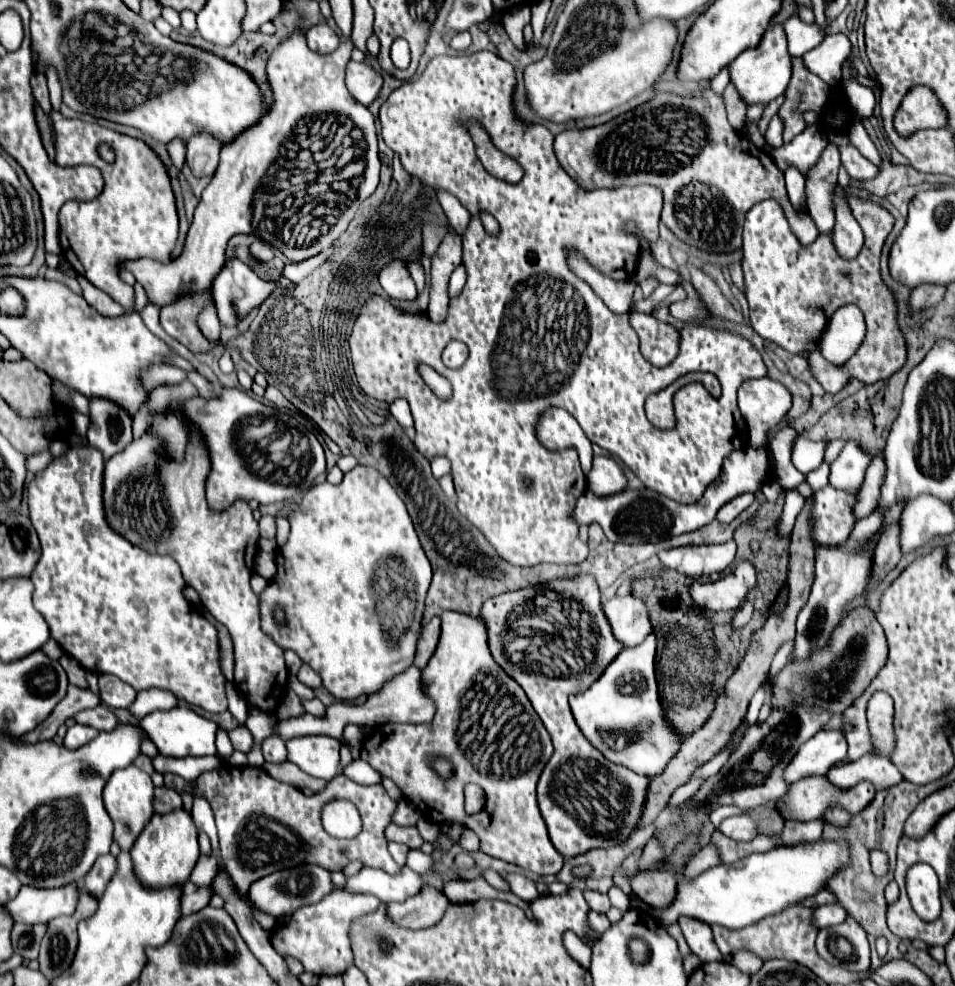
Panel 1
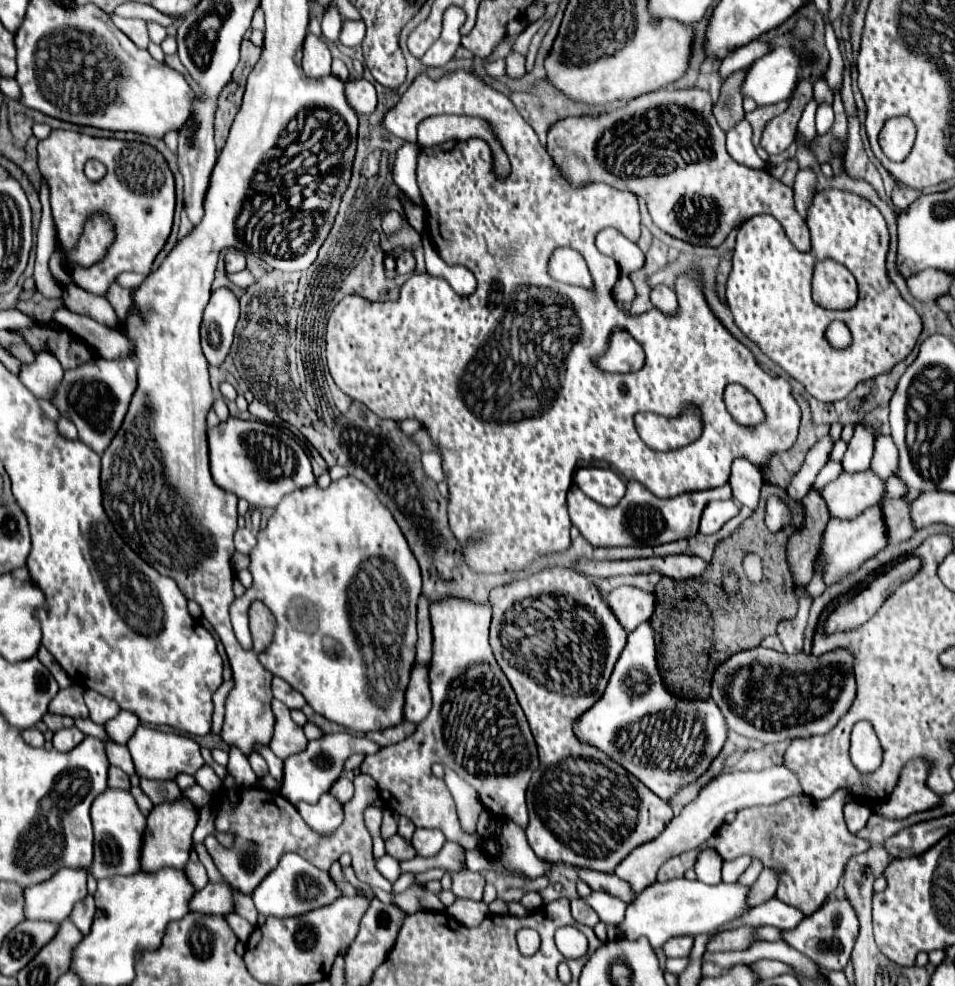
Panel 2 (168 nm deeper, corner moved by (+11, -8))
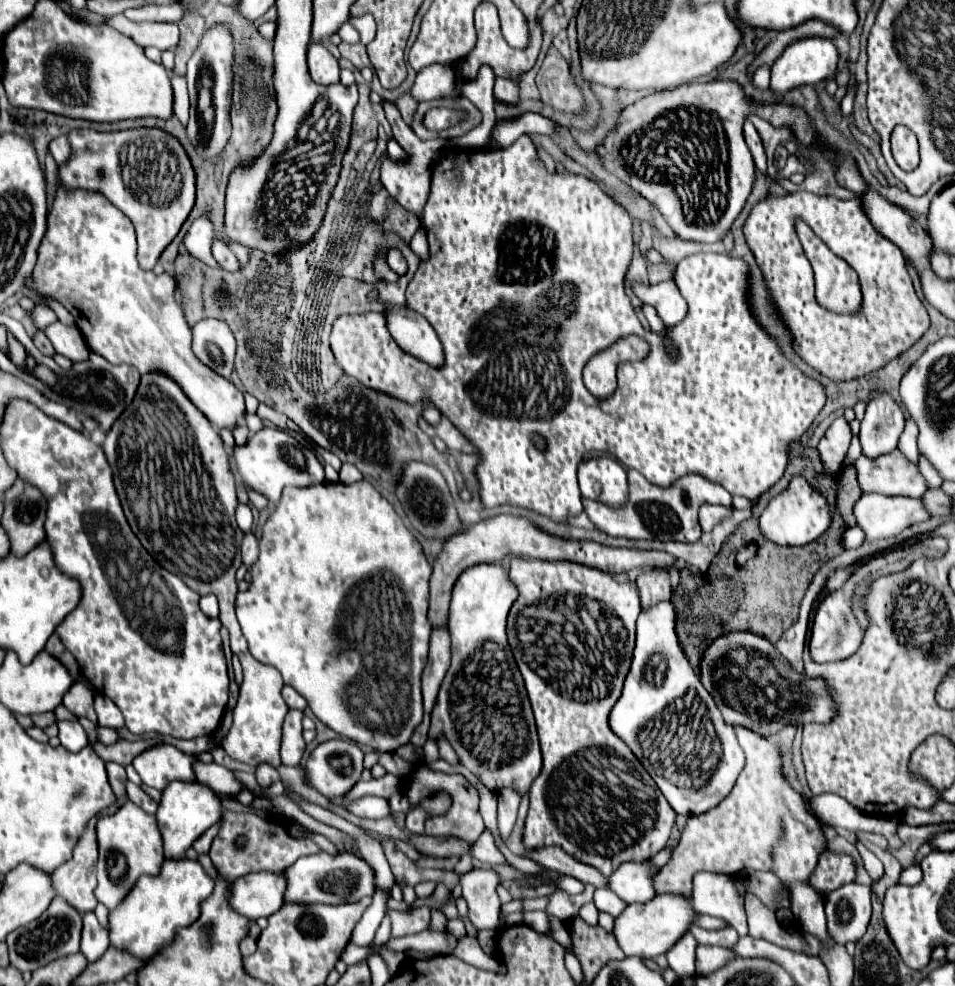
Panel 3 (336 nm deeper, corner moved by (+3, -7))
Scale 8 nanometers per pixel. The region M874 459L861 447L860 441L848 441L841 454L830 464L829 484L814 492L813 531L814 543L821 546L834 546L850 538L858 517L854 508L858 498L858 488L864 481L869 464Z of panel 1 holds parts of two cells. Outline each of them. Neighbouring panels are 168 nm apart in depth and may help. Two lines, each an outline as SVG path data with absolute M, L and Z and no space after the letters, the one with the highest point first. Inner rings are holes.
M848 441L841 454L830 464L829 484L836 489L860 488L872 459L874 456L861 447L860 441Z
M830 484L814 492L815 544L834 546L850 538L858 520L854 512L857 498L858 489L836 489Z

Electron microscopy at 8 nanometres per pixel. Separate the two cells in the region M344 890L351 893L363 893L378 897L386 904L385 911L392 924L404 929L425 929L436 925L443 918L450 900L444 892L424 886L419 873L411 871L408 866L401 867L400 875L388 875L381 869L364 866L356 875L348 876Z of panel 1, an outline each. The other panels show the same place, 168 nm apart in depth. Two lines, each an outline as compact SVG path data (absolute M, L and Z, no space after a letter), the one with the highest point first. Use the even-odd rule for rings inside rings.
M364 866L356 875L348 876L344 890L378 897L382 904L405 901L424 887L419 873L408 866L401 867L400 875L388 875L381 869Z
M424 886L421 892L405 901L386 903L385 911L392 924L404 929L425 929L443 918L450 900L444 892Z

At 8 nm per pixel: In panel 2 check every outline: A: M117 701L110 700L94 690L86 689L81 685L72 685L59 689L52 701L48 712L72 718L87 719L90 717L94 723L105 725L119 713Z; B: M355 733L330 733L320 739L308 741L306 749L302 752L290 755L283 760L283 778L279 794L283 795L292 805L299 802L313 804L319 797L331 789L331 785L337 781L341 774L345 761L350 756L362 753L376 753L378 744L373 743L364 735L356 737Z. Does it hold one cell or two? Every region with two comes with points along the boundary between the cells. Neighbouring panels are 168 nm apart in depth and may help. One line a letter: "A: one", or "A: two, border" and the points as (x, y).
A: two, border (85, 690), (82, 693), (82, 697), (89, 716)
B: one

